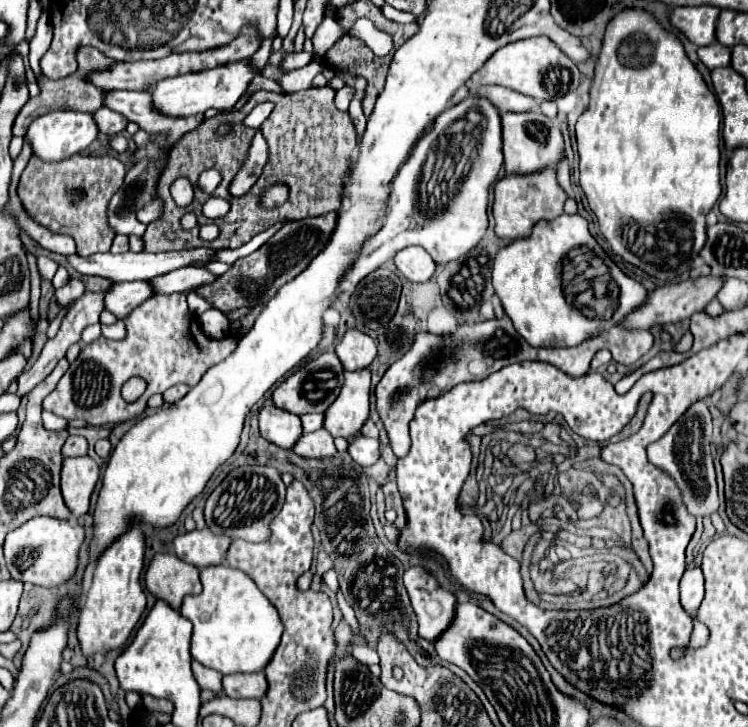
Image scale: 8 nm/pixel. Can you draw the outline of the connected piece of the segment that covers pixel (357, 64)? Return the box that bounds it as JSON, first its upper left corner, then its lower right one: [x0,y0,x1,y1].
[323,33,391,115]

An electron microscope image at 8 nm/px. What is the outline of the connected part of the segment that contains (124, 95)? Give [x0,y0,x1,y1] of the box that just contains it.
[103,91,203,145]

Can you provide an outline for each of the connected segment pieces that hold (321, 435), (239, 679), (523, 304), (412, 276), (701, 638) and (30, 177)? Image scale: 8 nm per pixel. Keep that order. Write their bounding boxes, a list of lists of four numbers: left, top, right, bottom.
[[293,429,337,459],[223,673,267,699],[493,215,645,347],[395,247,435,283],[689,616,709,649],[17,155,127,255]]

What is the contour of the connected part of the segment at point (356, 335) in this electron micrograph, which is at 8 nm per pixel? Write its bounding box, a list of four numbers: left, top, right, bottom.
[337,329,377,371]

